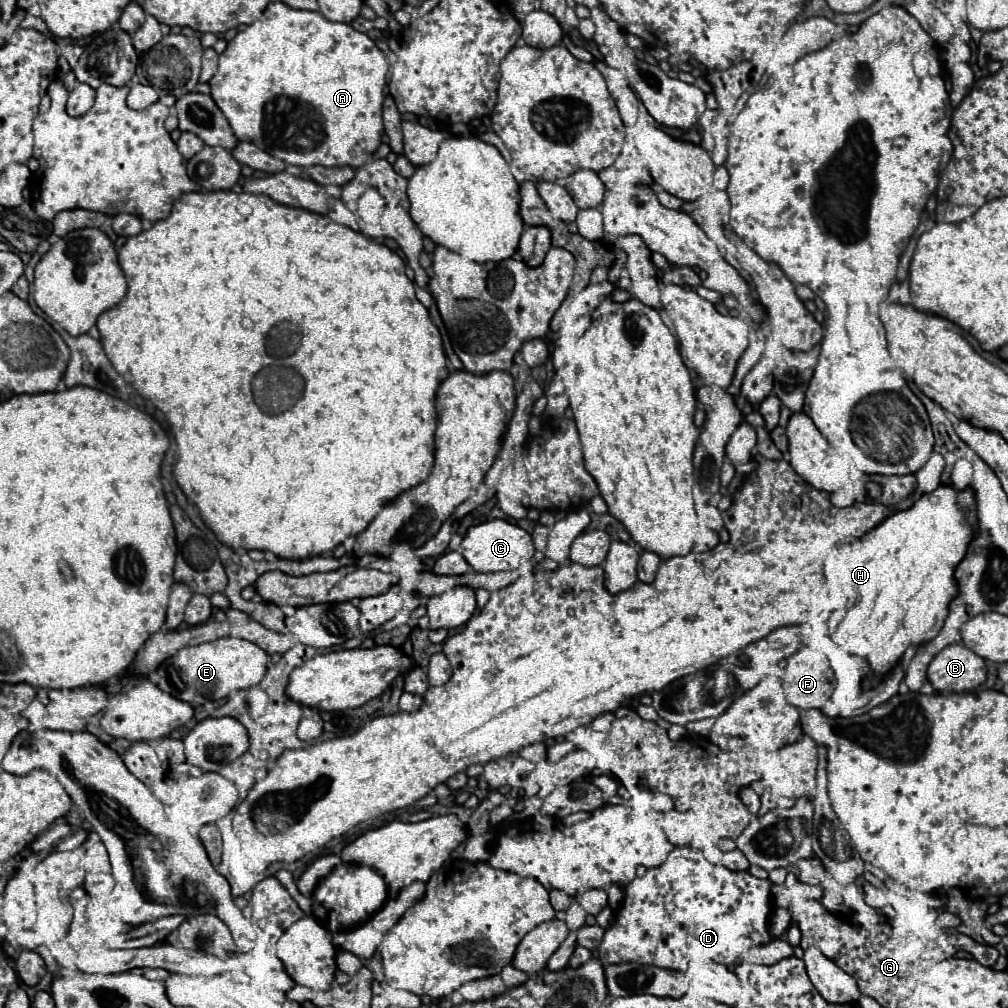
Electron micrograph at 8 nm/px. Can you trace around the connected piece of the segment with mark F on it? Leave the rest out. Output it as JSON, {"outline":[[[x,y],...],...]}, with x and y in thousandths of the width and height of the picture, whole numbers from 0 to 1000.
{"outline":[[[796,643],[790,649],[786,649],[780,657],[780,669],[778,669],[778,688],[782,696],[794,704],[815,704],[821,706],[825,687],[829,683],[829,669],[821,657],[821,653],[806,643]]]}

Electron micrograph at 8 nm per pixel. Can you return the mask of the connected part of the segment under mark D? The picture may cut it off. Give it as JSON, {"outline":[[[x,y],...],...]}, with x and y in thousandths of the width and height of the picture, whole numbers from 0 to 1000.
{"outline":[[[685,839],[669,841],[661,855],[653,861],[645,861],[641,869],[629,871],[619,885],[619,895],[611,907],[611,913],[601,921],[599,933],[592,940],[593,950],[599,958],[613,954],[633,954],[641,958],[657,958],[661,962],[681,962],[685,952],[704,952],[712,956],[728,956],[740,948],[740,942],[758,938],[766,933],[762,921],[764,873],[754,873],[744,865],[724,865],[718,859],[704,857],[698,847]]]}

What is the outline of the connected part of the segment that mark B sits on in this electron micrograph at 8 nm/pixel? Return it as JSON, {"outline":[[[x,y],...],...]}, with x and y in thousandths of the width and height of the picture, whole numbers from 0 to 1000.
{"outline":[[[942,639],[925,653],[921,675],[929,685],[965,686],[978,677],[978,655],[956,639]]]}

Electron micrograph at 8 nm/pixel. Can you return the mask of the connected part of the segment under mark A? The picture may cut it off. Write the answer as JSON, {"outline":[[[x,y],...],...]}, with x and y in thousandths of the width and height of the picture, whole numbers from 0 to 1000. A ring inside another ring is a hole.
{"outline":[[[268,2],[260,18],[240,28],[218,54],[216,71],[208,79],[208,95],[236,139],[252,141],[282,163],[357,167],[379,141],[383,73],[385,58],[365,34],[341,22],[327,22],[317,12],[292,10],[282,2]],[[266,107],[286,107],[286,113],[266,113]]]}

